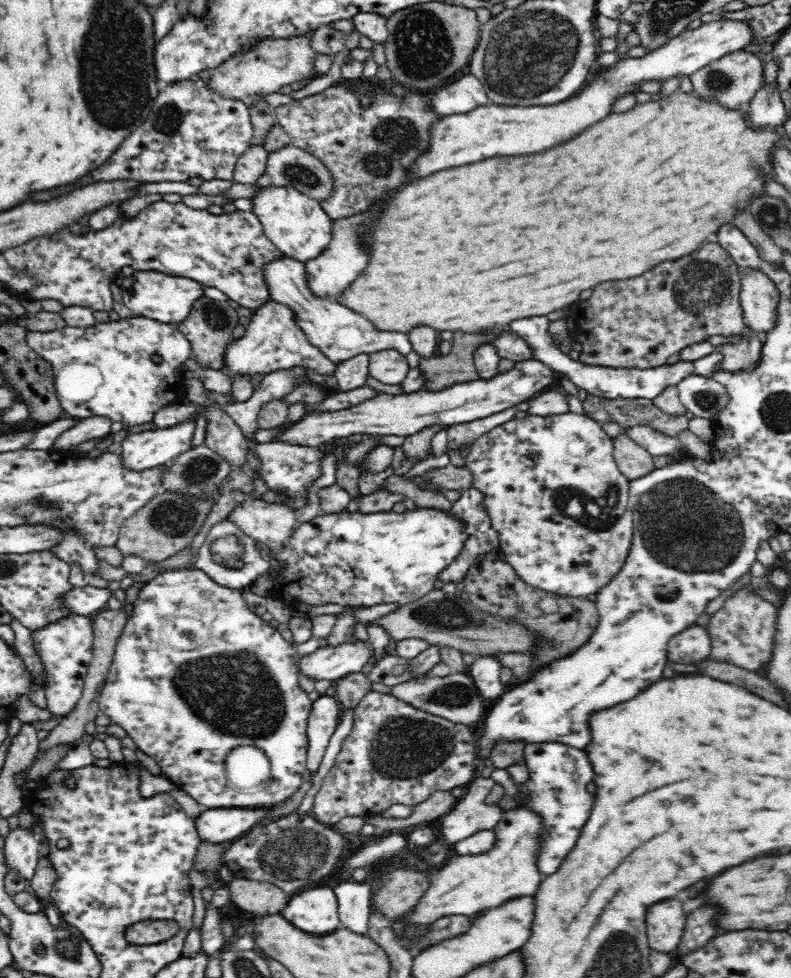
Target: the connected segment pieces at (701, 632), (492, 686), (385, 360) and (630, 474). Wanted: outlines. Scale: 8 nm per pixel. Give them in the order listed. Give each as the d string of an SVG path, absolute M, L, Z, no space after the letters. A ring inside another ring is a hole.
M690 626L676 634L667 646L667 661L672 664L696 664L710 654L711 642L705 627Z
M477 656L468 666L467 674L471 677L483 700L499 700L507 686L501 683L501 664L494 656Z
M382 350L368 356L369 374L384 384L400 384L410 368L404 356L395 350Z
M620 433L613 441L615 463L629 481L642 478L657 469L656 458L625 434Z

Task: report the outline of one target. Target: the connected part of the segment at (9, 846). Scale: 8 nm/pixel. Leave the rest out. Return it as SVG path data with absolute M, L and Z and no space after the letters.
M19 827L12 831L4 841L3 846L3 859L4 866L7 870L13 870L18 876L24 878L28 881L32 880L32 877L35 875L36 867L38 866L38 844L40 843L40 838L37 834L33 834L33 831L30 833L24 829L19 829Z

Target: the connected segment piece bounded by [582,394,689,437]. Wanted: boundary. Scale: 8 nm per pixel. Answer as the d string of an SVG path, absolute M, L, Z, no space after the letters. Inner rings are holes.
M588 394L582 404L589 412L590 418L600 424L611 420L618 422L622 428L642 424L671 437L676 437L679 432L686 429L689 421L686 414L671 415L662 412L653 403L653 399L605 399Z

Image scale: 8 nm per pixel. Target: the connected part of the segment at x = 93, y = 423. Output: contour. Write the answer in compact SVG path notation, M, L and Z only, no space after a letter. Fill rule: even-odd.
M92 416L80 419L80 424L64 432L54 443L53 448L69 452L70 446L80 444L90 438L104 439L112 434L112 420L107 416Z

